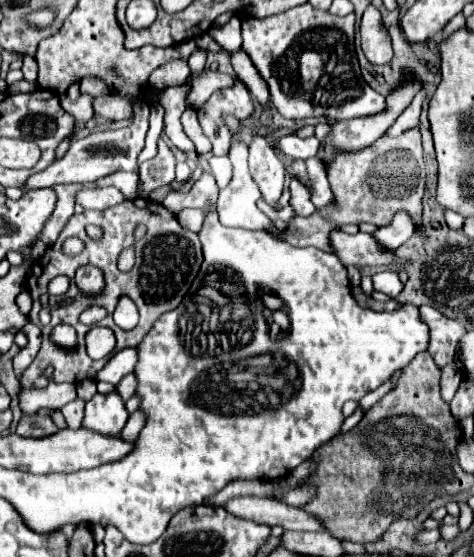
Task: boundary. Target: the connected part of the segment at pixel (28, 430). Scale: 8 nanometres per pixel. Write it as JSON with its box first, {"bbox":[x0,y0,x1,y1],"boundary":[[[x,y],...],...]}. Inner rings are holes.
{"bbox":[16,414,58,438],"boundary":[[[40,414],[22,416],[22,420],[16,428],[16,434],[22,436],[22,438],[44,438],[44,436],[52,436],[56,432],[58,432],[58,428],[52,422],[52,418],[40,416]]]}

